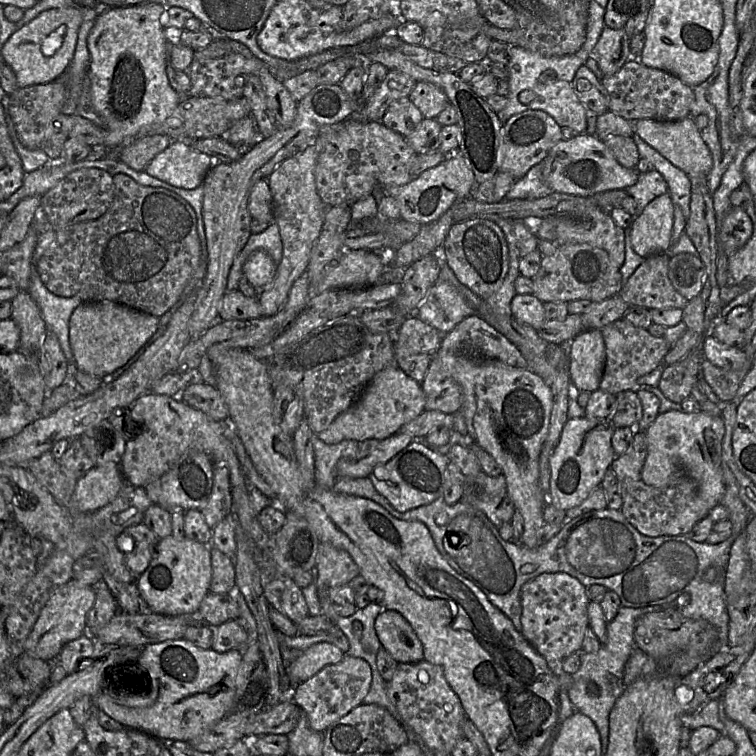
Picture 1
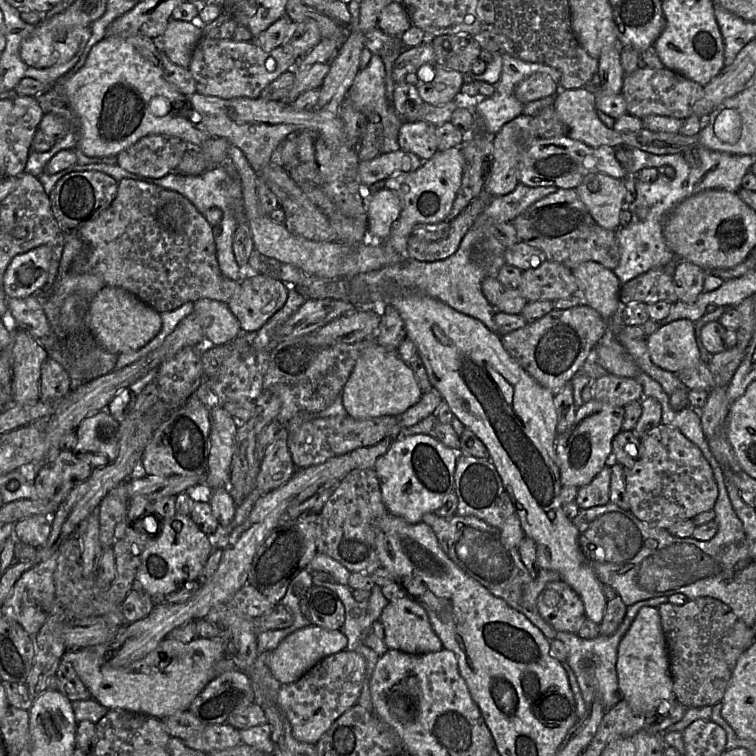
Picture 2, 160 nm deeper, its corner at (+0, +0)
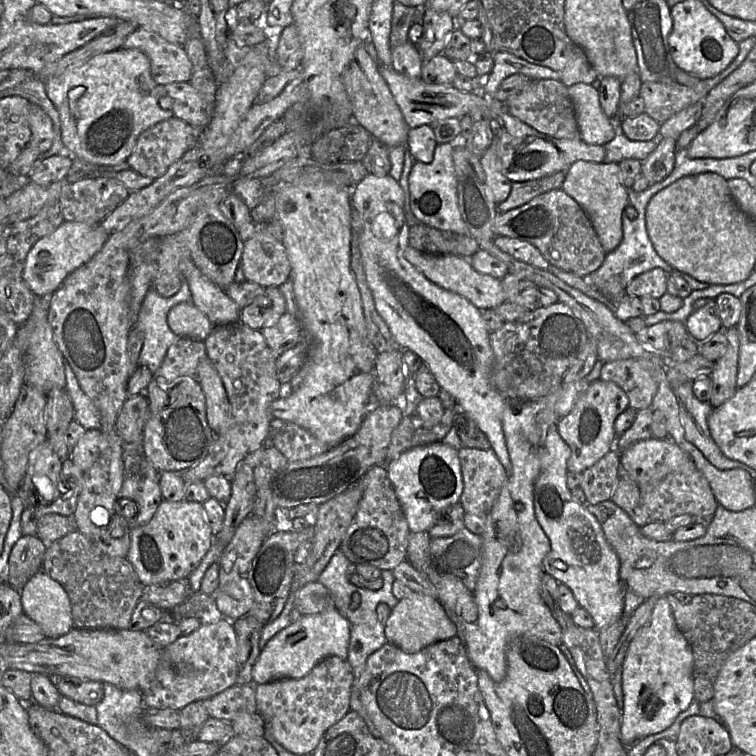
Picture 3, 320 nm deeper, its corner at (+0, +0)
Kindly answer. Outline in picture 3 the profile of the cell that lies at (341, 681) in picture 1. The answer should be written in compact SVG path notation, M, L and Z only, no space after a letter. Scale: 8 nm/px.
M329 656L303 678L283 678L254 685L257 713L286 750L293 754L312 754L325 731L350 710L352 683L353 670L349 662Z

